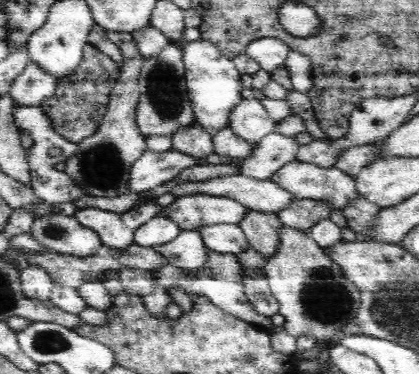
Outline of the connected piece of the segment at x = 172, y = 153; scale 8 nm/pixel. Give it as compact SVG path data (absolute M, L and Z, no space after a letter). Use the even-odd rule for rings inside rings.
M173 148L166 152L146 149L139 157L130 172L127 191L143 193L174 180L183 170L191 166L232 164L233 158L216 152L205 157L194 157L176 151Z

